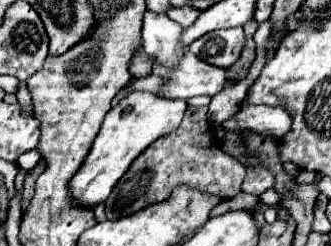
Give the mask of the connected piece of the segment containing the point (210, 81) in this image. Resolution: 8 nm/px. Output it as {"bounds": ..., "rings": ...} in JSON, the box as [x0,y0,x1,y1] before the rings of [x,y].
{"bounds":[152,49,226,99],"rings":[[[188,49],[184,51],[184,55],[176,67],[168,69],[160,63],[154,63],[152,73],[164,81],[160,95],[166,99],[188,99],[194,95],[214,97],[216,93],[222,91],[222,87],[226,83],[224,69],[202,63]]]}

